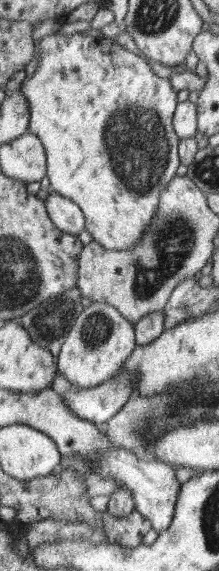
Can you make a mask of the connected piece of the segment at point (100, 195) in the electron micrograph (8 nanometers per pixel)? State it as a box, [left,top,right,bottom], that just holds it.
[17,33,180,251]

